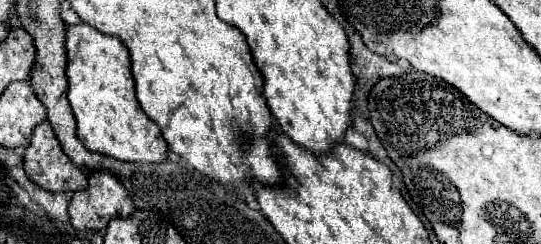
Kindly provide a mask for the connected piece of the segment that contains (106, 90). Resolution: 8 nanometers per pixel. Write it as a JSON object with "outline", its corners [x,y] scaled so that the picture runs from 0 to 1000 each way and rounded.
{"outline":[[[148,94],[148,102],[126,102],[122,127],[122,209],[126,209],[126,414],[137,447],[137,480],[144,504],[144,561],[148,578],[174,627],[189,627],[200,643],[211,643],[218,660],[240,660],[240,668],[303,668],[311,660],[311,594],[296,545],[296,520],[262,455],[251,373],[248,373],[248,324],[240,299],[240,234],[237,201],[218,152],[189,143],[174,111]]]}

